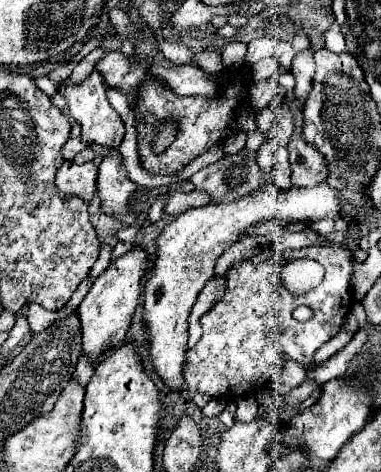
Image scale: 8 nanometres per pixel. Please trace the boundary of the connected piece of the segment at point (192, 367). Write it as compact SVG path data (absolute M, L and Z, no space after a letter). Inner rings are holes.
M339 244L333 246L311 246L309 252L311 260L321 262L321 266L325 266L325 270L339 270L339 278L337 282L321 282L321 286L317 286L315 290L303 294L291 294L285 286L283 286L283 278L281 278L281 266L277 266L273 260L265 260L259 264L245 260L235 262L233 266L229 266L229 270L225 272L225 294L223 298L201 316L201 328L203 328L203 336L201 340L189 348L185 352L185 364L183 364L183 380L185 380L185 394L187 400L193 400L195 394L207 394L213 398L229 398L235 400L237 396L243 394L255 394L255 390L263 388L263 382L273 380L281 374L285 360L283 354L289 356L291 360L297 360L303 366L309 366L313 362L313 354L317 352L317 348L321 348L325 342L329 342L341 328L341 324L347 318L347 312L351 308L353 296L351 296L351 272L353 272L353 264L349 260L349 256L339 248ZM299 304L307 304L313 308L313 318L309 322L298 322L291 316L293 308L297 308Z

